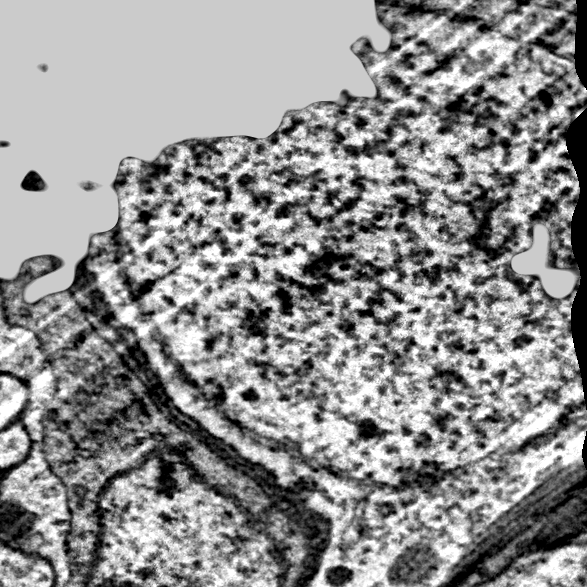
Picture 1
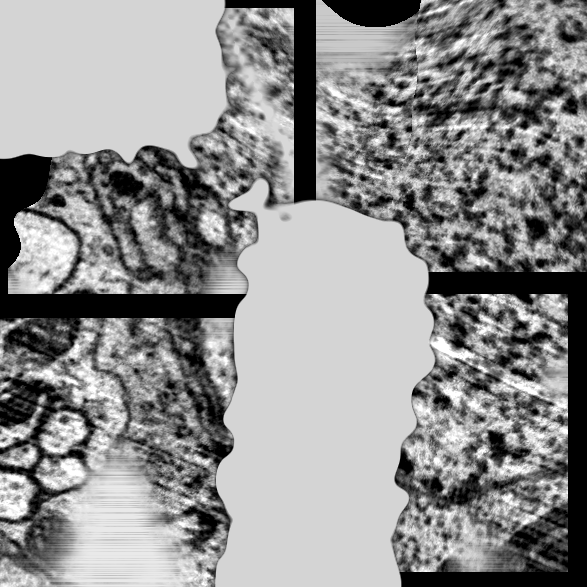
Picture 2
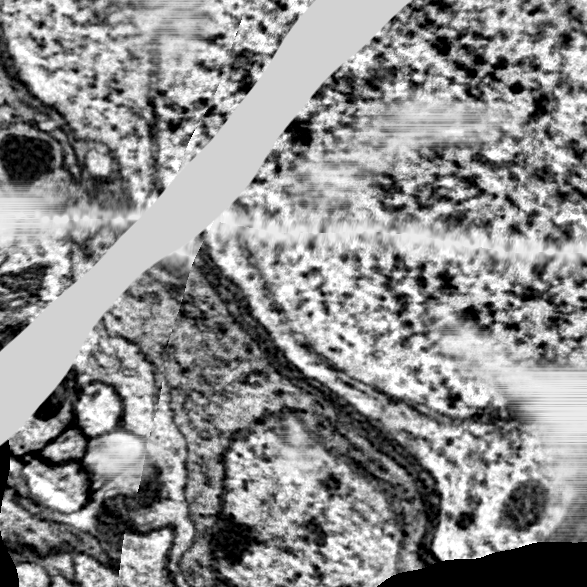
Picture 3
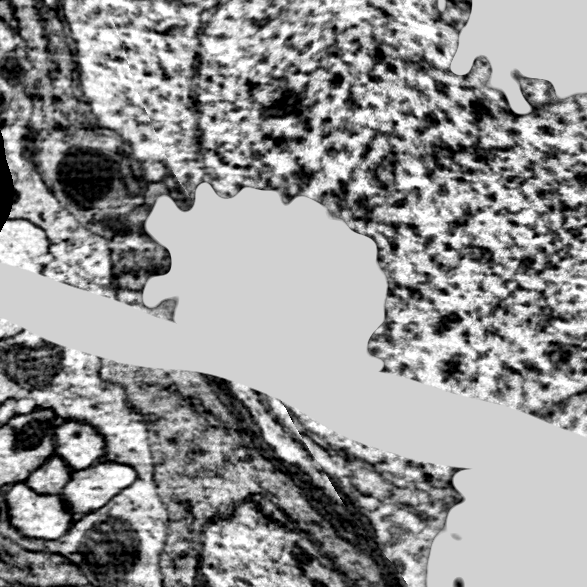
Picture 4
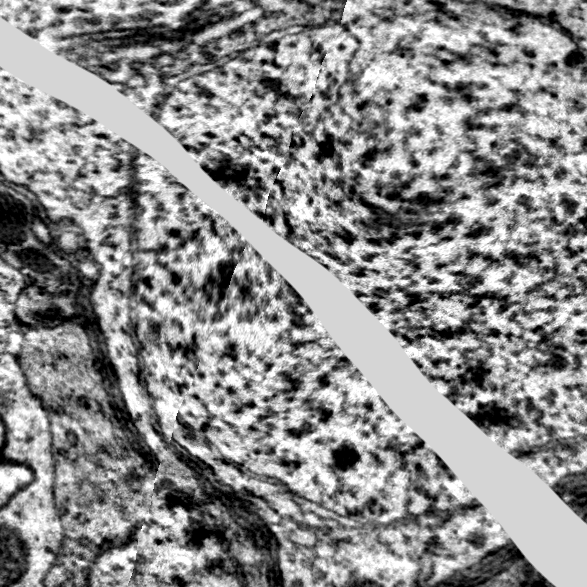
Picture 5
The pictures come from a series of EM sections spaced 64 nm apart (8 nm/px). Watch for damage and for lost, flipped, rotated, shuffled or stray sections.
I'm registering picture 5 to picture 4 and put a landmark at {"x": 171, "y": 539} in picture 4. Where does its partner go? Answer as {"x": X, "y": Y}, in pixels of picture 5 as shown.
{"x": 62, "y": 555}

